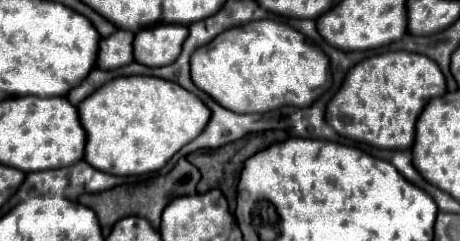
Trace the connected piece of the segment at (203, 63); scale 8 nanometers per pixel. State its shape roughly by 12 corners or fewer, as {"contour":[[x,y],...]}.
{"contour":[[275,19],[191,55],[193,83],[233,113],[309,107],[327,55]]}

